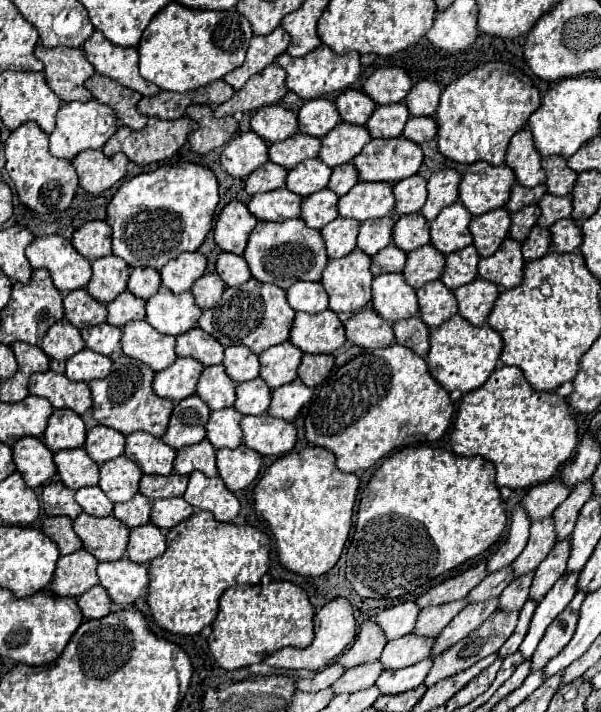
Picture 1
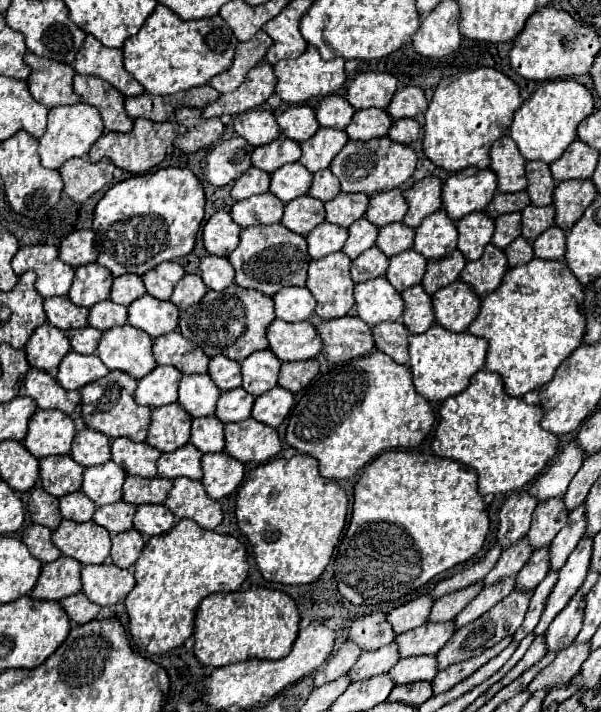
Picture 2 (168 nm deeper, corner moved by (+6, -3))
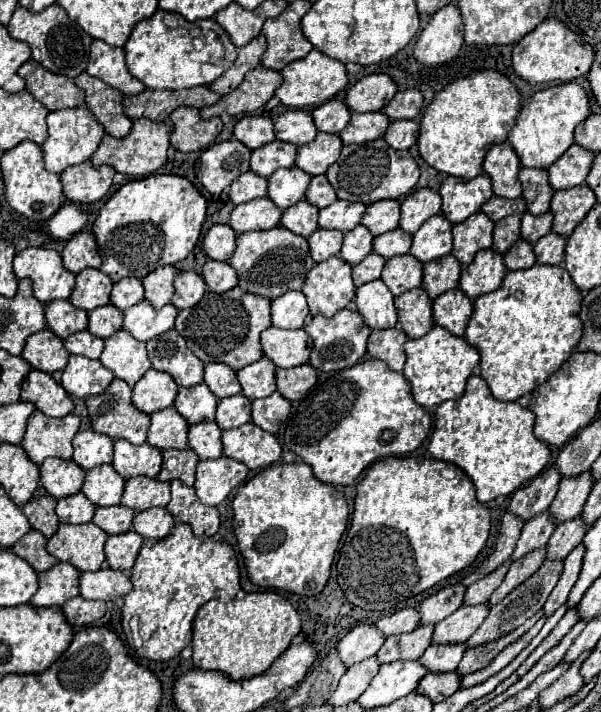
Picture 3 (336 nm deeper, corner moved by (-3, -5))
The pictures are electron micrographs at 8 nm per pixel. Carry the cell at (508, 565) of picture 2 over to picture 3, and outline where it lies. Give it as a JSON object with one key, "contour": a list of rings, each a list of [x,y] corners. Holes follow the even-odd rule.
{"contour":[[[547,512],[535,516],[535,520],[529,520],[521,530],[521,538],[515,546],[515,552],[511,554],[511,560],[519,560],[521,556],[525,556],[533,550],[545,548],[553,530],[555,530],[555,524],[551,524],[551,520],[547,520]]]}

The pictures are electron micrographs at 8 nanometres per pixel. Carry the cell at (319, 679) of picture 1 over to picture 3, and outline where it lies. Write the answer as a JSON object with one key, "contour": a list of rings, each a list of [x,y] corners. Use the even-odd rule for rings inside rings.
{"contour":[[[359,624],[337,644],[337,652],[345,668],[351,668],[353,664],[375,656],[383,642],[385,636],[379,636],[379,630],[373,624]]]}

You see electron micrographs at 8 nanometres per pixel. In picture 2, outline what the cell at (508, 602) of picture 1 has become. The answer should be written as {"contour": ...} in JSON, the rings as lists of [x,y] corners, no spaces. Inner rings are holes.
{"contour":[[[544,546],[544,550],[534,550],[532,556],[528,558],[526,566],[518,572],[518,580],[516,580],[516,588],[522,590],[532,590],[538,586],[538,582],[542,582],[542,578],[546,576],[548,570],[548,546]]]}

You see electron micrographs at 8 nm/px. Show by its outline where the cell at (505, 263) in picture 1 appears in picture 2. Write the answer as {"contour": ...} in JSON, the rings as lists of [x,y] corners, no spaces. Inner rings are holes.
{"contour":[[[488,244],[484,248],[484,254],[480,260],[468,262],[464,266],[460,280],[466,282],[468,286],[472,286],[472,290],[478,296],[484,296],[488,292],[494,292],[500,286],[506,268],[508,268],[508,262],[506,262],[504,252],[500,248]]]}

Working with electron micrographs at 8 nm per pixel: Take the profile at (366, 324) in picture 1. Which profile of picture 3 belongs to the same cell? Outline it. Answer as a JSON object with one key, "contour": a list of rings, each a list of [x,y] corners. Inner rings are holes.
{"contour":[[[341,310],[335,314],[335,318],[325,316],[313,316],[313,320],[305,326],[307,334],[313,338],[313,354],[311,354],[311,366],[315,366],[321,372],[337,372],[343,368],[349,368],[357,364],[367,354],[367,340],[371,334],[371,328],[363,324],[363,316],[353,310]]]}

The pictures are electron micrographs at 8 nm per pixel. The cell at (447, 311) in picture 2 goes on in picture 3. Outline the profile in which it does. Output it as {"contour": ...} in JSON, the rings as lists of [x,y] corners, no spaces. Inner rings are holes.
{"contour":[[[461,288],[447,290],[433,302],[433,320],[455,336],[463,336],[467,320],[473,314],[473,302]]]}

